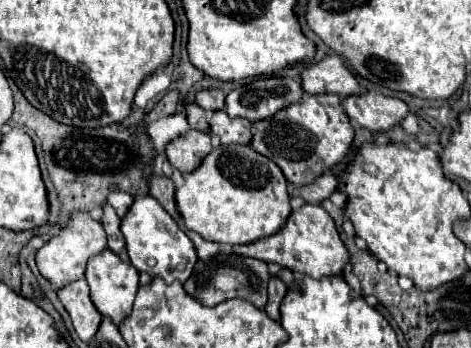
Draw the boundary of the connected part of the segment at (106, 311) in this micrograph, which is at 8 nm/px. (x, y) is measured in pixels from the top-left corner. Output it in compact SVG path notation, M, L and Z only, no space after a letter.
M105 249L101 255L91 257L91 261L87 263L85 279L91 287L91 301L97 307L97 311L105 317L111 317L111 321L115 321L115 325L121 325L123 317L127 317L127 313L131 313L133 299L135 299L137 289L139 289L137 269L131 263L125 263L119 255Z

